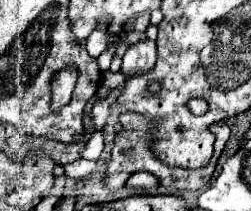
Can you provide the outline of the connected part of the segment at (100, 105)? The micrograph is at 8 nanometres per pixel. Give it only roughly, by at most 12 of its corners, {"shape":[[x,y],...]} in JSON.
{"shape":[[112,89],[106,99],[94,103],[92,131],[102,131],[110,115],[110,103],[118,91]]}

